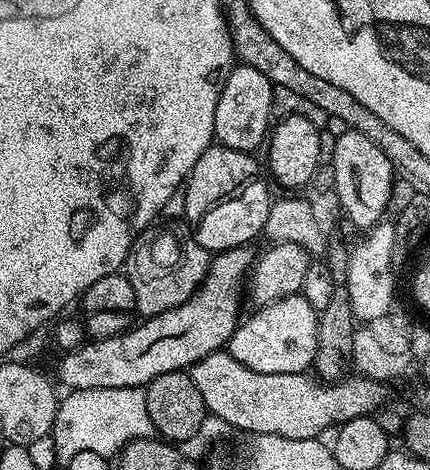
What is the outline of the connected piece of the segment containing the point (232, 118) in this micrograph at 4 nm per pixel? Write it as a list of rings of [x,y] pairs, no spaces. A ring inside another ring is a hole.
[[[235,64],[220,91],[220,99],[216,99],[214,141],[241,153],[253,154],[254,149],[260,148],[261,145],[263,148],[272,128],[270,112],[274,87],[268,78],[256,71],[256,67]]]

